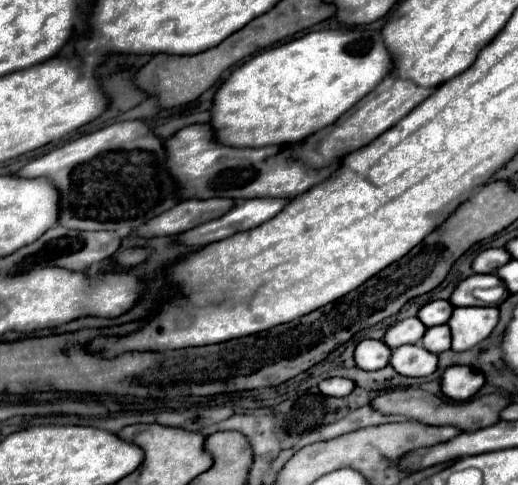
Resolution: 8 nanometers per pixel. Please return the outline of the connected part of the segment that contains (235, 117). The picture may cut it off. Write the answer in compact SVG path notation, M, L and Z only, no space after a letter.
M360 27L338 31L312 31L280 47L266 49L234 69L214 95L210 125L214 125L214 133L218 133L218 141L222 141L222 145L292 145L294 141L302 141L322 127L332 125L358 99L368 95L382 81L382 77L388 75L390 69L392 59L384 47L380 31L368 31Z

